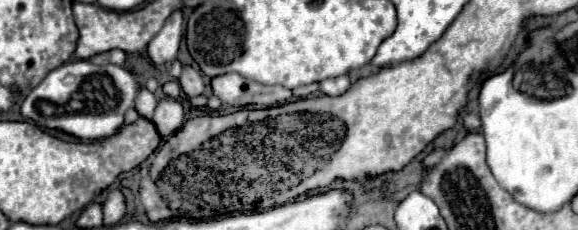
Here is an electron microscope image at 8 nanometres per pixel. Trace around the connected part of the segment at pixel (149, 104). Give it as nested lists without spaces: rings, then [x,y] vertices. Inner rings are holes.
[[[141,88],[139,90],[139,94],[137,94],[137,100],[135,100],[135,110],[143,116],[143,118],[151,118],[151,114],[155,112],[155,106],[157,106],[157,100],[155,100],[155,96],[149,92],[149,90],[145,90],[145,88]]]

